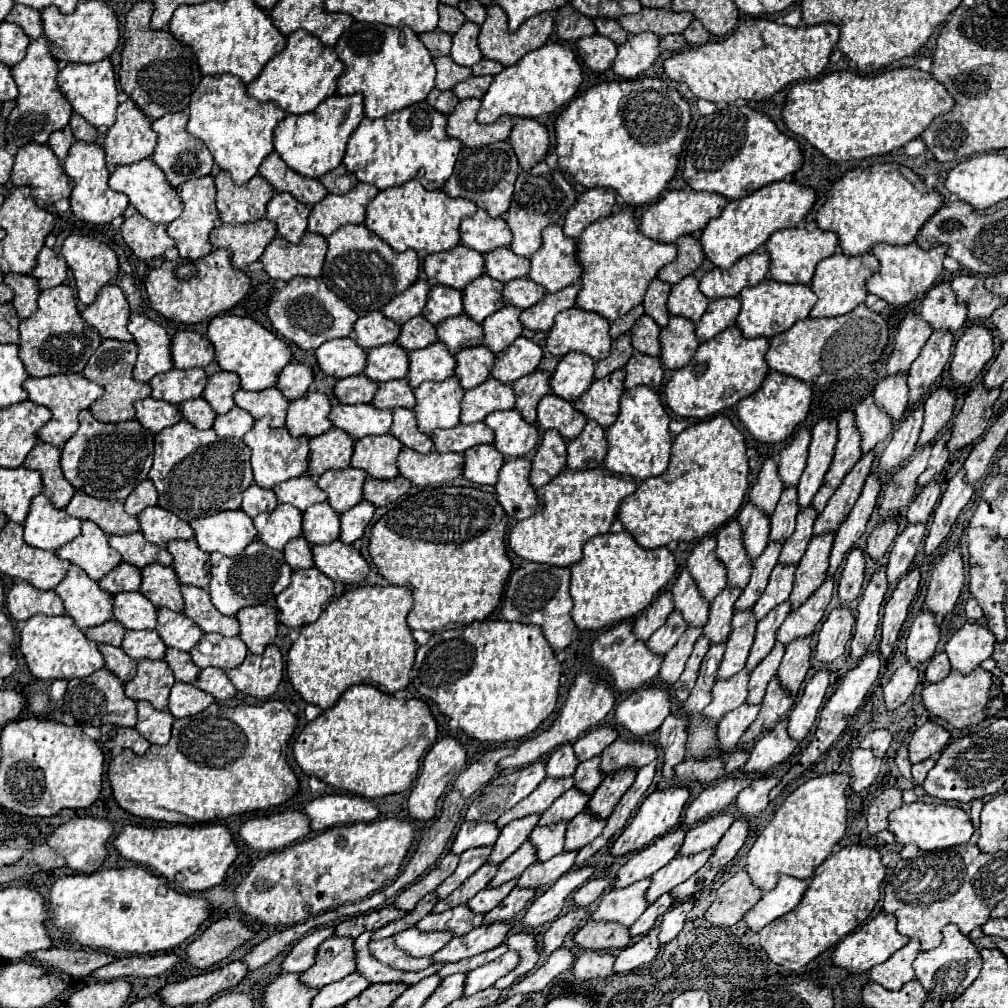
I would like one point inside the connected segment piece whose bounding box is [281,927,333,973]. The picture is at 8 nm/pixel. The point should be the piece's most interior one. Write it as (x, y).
(300, 958)

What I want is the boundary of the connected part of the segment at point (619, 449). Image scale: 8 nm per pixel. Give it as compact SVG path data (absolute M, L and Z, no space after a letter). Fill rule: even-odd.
M647 385L625 389L621 395L621 413L617 421L607 429L609 451L605 457L605 467L611 473L629 475L641 481L661 475L671 459L673 437L669 433L669 421L671 417L657 391Z

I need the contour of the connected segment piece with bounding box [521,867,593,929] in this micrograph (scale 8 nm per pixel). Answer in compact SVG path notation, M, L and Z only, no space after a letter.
M581 867L567 871L555 885L551 885L545 893L541 893L529 907L523 917L523 927L537 929L545 923L555 921L555 917L561 913L565 897L573 893L577 887L581 887L589 877L593 875L593 867Z

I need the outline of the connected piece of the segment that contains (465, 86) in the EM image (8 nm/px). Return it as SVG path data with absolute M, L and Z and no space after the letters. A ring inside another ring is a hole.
M485 75L485 77L469 77L469 79L461 81L461 83L457 83L453 87L453 91L455 91L455 95L459 99L469 99L469 97L481 99L485 95L485 91L489 89L491 81L493 81L491 75Z

